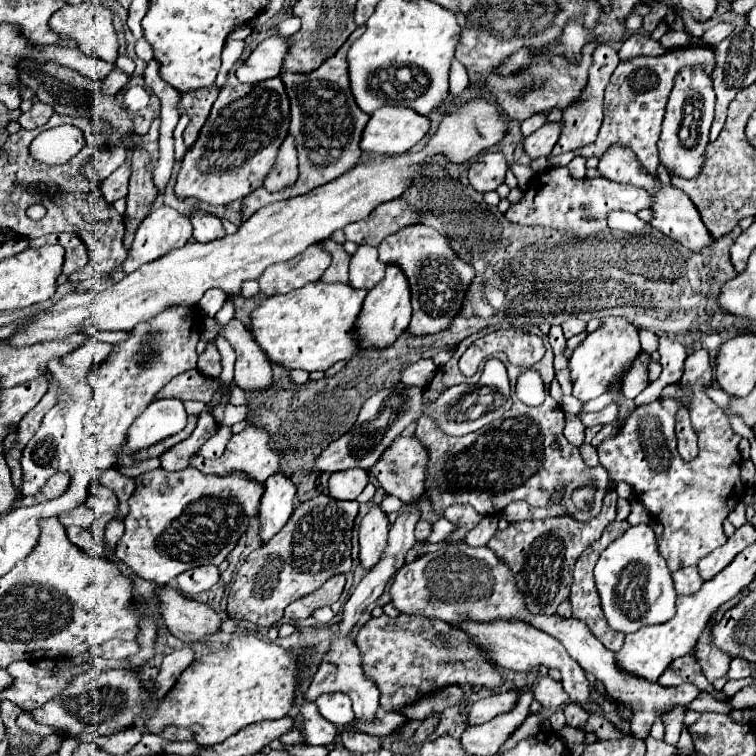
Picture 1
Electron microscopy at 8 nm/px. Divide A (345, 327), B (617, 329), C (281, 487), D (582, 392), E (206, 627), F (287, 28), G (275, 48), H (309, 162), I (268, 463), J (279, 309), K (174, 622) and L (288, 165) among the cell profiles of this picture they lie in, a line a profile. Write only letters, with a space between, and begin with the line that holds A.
A J
B D
C
E K
F
G
H
I
L

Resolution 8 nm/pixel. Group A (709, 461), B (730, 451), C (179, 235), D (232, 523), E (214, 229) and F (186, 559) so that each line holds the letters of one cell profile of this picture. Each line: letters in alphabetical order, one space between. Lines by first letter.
A B
C
D F
E

